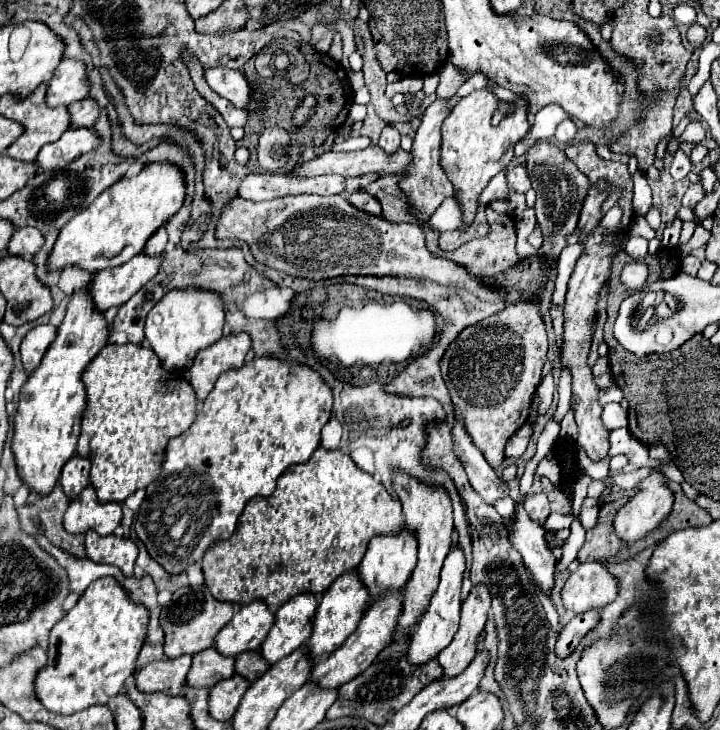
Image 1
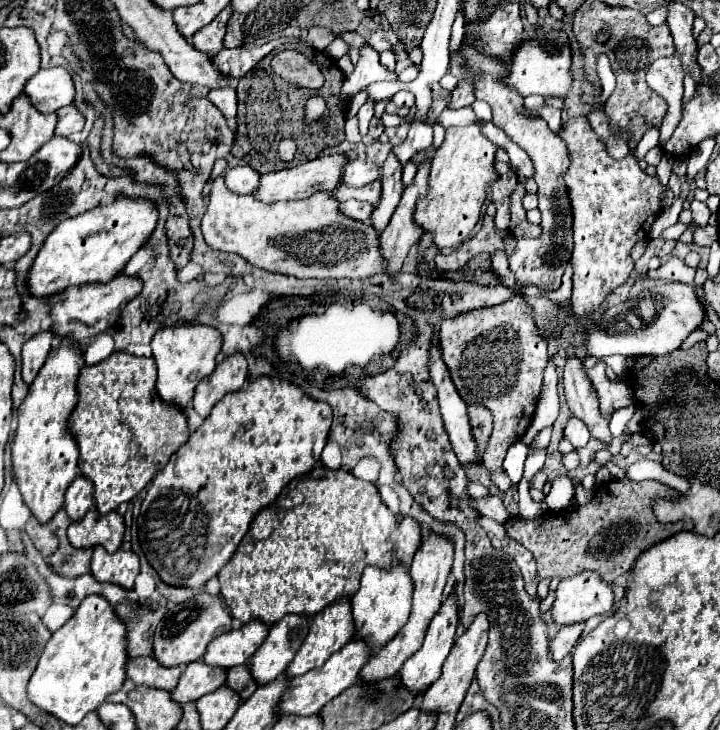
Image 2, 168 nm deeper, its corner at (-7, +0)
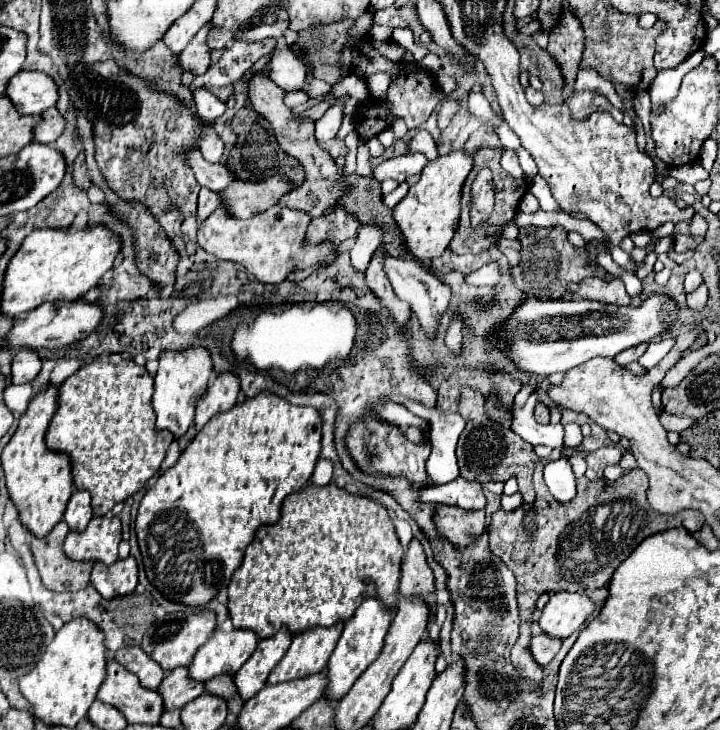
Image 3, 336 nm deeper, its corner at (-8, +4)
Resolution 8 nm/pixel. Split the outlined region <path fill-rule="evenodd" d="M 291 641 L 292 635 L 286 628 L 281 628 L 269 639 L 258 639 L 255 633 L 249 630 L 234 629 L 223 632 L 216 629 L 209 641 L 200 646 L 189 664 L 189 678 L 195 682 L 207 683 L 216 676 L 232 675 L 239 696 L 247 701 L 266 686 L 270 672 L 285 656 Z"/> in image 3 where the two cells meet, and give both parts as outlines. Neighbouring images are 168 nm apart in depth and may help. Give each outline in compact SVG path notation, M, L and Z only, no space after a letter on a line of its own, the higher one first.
M281 628L269 639L258 639L255 652L238 672L232 675L241 699L249 700L266 686L270 672L285 656L291 641L292 635L286 628Z
M219 629L213 631L213 635L200 646L191 664L188 666L188 675L195 682L207 683L207 681L221 675L234 675L239 668L249 660L251 654L257 648L258 638L249 630L231 630L223 632Z

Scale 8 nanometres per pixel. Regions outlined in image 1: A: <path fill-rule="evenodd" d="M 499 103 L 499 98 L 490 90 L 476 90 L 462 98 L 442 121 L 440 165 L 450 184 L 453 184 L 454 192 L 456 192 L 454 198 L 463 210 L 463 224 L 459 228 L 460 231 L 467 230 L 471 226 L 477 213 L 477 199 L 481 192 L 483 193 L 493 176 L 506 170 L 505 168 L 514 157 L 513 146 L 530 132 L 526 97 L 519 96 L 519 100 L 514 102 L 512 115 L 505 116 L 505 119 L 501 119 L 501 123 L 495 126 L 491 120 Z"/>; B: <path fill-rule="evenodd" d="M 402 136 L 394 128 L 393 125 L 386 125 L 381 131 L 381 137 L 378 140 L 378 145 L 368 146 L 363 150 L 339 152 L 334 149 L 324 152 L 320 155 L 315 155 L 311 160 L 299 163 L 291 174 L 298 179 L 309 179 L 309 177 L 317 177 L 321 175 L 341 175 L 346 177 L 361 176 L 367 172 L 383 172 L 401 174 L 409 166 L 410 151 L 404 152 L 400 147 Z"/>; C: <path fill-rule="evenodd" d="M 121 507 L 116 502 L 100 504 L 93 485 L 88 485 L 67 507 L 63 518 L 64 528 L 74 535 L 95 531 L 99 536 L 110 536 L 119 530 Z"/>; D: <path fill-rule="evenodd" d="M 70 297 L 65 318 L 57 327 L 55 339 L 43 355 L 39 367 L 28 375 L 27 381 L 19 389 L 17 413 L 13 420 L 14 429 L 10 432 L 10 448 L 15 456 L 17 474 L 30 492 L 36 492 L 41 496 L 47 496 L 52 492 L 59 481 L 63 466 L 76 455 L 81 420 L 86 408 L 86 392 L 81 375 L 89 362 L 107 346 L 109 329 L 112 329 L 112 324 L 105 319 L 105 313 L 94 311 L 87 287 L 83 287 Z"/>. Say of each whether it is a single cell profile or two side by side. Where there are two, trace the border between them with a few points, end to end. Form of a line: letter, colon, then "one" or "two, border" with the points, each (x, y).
A: one
B: two, border (378, 144), (381, 150), (388, 155), (394, 153), (399, 146)
C: one
D: one

